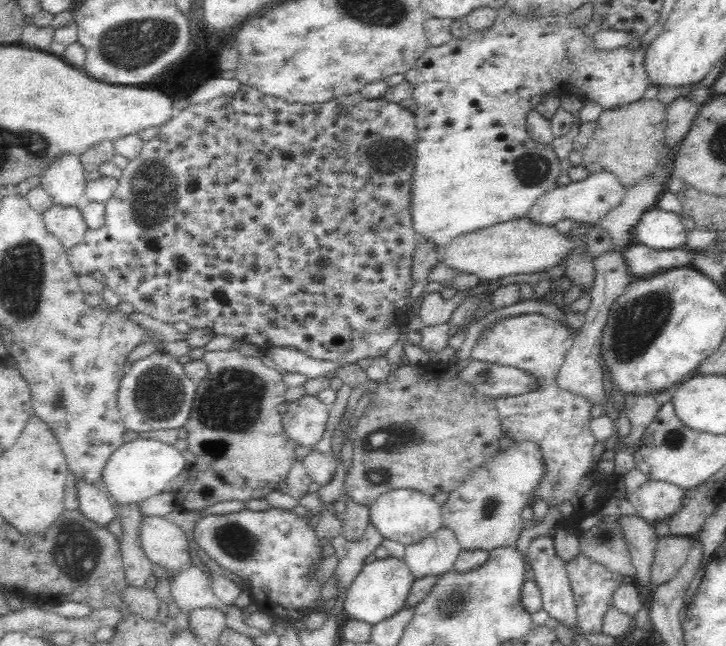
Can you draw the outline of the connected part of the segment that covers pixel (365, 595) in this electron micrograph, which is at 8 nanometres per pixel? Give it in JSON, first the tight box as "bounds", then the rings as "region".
{"bounds":[343,556,415,627],"region":[[[390,556],[384,560],[370,558],[358,577],[347,588],[346,599],[343,603],[345,615],[350,619],[364,621],[372,627],[404,608],[415,580],[413,573],[403,560]]]}

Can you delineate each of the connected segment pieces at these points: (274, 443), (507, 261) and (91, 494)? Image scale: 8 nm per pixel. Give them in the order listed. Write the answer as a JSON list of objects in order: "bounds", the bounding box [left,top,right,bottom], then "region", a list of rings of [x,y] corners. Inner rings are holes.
[{"bounds":[175,350,296,511],"region":[[[240,350],[206,351],[201,359],[207,364],[206,377],[196,382],[197,387],[193,398],[193,407],[191,408],[187,423],[183,426],[186,428],[186,432],[188,434],[188,436],[186,436],[186,440],[188,441],[187,449],[196,456],[196,461],[190,468],[188,468],[187,479],[175,493],[177,505],[183,511],[201,511],[206,509],[206,506],[214,506],[217,503],[224,502],[224,500],[247,502],[253,498],[265,498],[268,494],[276,491],[276,486],[279,486],[281,482],[286,480],[290,467],[296,460],[296,455],[294,454],[296,443],[294,443],[294,441],[292,441],[292,439],[284,433],[284,427],[282,427],[281,419],[282,415],[278,409],[276,409],[276,406],[280,406],[280,404],[285,403],[284,393],[288,389],[283,383],[281,371],[268,363],[264,356],[244,354]]]},{"bounds":[439,217,579,280],"region":[[[528,217],[493,224],[458,236],[439,251],[439,260],[459,273],[477,274],[482,280],[497,280],[512,274],[530,274],[554,267],[572,250],[579,250],[569,235],[561,234],[554,225],[538,224]]]},{"bounds":[75,479,118,529],"region":[[[78,479],[75,486],[82,515],[92,520],[97,526],[107,529],[110,522],[118,516],[111,497],[102,488],[88,481]]]}]

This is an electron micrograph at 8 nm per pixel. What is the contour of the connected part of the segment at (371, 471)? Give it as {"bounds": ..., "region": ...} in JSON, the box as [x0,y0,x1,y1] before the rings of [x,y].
{"bounds":[343,360,503,505],"region":[[[470,360],[450,361],[450,362],[432,362],[429,361],[424,365],[410,365],[403,363],[392,369],[389,373],[386,382],[380,383],[376,390],[371,395],[371,401],[363,410],[362,416],[358,418],[356,423],[355,436],[353,438],[353,457],[352,466],[347,470],[345,475],[345,483],[343,490],[348,493],[348,497],[354,498],[354,502],[360,505],[372,505],[382,494],[391,492],[399,488],[408,488],[414,491],[422,492],[426,495],[435,495],[440,492],[450,493],[454,488],[458,488],[458,484],[462,484],[468,476],[468,472],[472,468],[482,466],[486,460],[490,460],[496,452],[498,452],[500,438],[503,435],[501,431],[501,420],[498,409],[495,405],[495,399],[491,396],[486,396],[477,390],[474,390],[467,382],[462,382],[457,377],[457,372],[462,370]]]}

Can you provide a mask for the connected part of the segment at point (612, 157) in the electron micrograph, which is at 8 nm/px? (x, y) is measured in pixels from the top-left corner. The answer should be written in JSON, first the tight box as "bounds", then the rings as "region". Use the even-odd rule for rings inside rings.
{"bounds":[581,99,676,188],"region":[[[640,99],[630,104],[623,104],[603,110],[596,119],[596,128],[584,150],[581,164],[589,174],[605,170],[617,176],[625,188],[632,187],[644,176],[652,174],[654,165],[660,162],[672,165],[676,147],[667,150],[664,143],[666,132],[667,105],[656,99]]]}

